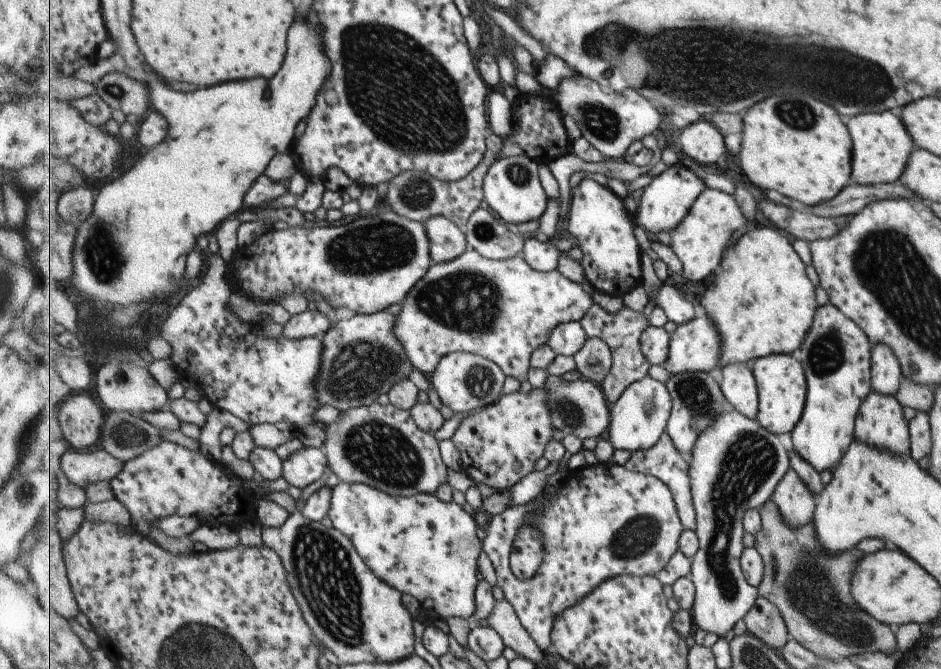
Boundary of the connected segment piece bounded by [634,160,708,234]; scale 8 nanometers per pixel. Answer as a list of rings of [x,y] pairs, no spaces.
[[[681,160],[667,167],[660,175],[643,188],[640,197],[640,206],[635,212],[635,220],[645,230],[657,234],[657,232],[671,232],[677,228],[690,214],[691,207],[706,191],[706,182],[690,168],[687,168]]]

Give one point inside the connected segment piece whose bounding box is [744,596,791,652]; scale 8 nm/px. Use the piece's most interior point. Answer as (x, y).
(765, 620)

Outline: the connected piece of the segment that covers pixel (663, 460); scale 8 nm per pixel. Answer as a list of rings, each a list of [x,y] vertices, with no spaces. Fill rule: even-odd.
[[[666,434],[662,436],[657,444],[647,450],[636,450],[631,454],[627,468],[633,468],[640,473],[647,473],[659,477],[661,482],[666,482],[669,486],[669,490],[673,492],[673,498],[675,498],[675,508],[678,508],[680,519],[683,526],[686,529],[696,530],[696,508],[693,502],[693,495],[691,490],[691,481],[689,476],[689,460],[688,458],[677,448],[677,445],[673,442],[671,435]]]

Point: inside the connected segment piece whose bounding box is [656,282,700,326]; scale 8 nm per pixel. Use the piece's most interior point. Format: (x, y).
(680, 311)

